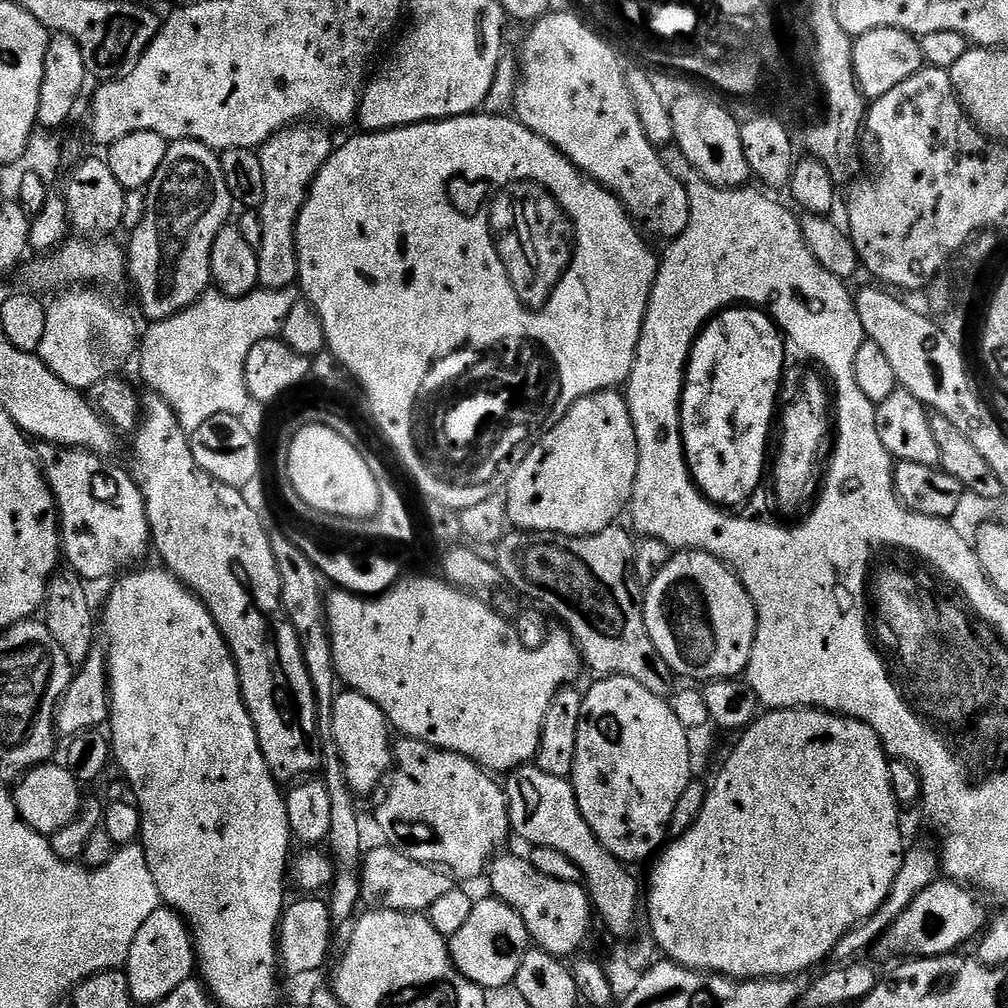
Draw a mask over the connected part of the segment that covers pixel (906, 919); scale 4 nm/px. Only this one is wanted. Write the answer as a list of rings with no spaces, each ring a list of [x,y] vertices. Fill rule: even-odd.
[[[937,878],[914,898],[914,902],[910,902],[910,906],[906,906],[906,910],[902,910],[899,918],[884,933],[882,945],[899,958],[947,957],[967,940],[975,941],[989,923],[988,908],[979,898],[971,887],[961,884],[959,880]]]

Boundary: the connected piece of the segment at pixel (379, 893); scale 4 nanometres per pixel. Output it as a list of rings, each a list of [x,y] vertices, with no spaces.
[[[389,844],[370,849],[365,853],[362,861],[365,875],[363,897],[372,902],[383,902],[390,909],[400,911],[424,912],[435,899],[442,898],[454,886],[453,877],[443,869],[433,865],[414,862]]]

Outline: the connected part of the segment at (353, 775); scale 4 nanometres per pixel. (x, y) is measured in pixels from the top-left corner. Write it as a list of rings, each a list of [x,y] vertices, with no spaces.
[[[344,690],[333,702],[333,738],[344,764],[348,785],[357,797],[375,793],[391,772],[394,763],[394,740],[388,737],[390,725],[382,710],[361,692]]]

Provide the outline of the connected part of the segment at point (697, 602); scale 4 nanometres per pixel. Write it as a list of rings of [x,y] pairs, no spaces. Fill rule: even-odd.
[[[699,550],[677,551],[672,560],[666,562],[662,574],[646,586],[644,621],[650,642],[654,642],[658,654],[677,677],[689,676],[692,682],[711,682],[740,678],[747,673],[756,633],[756,607],[743,582],[717,556]]]

